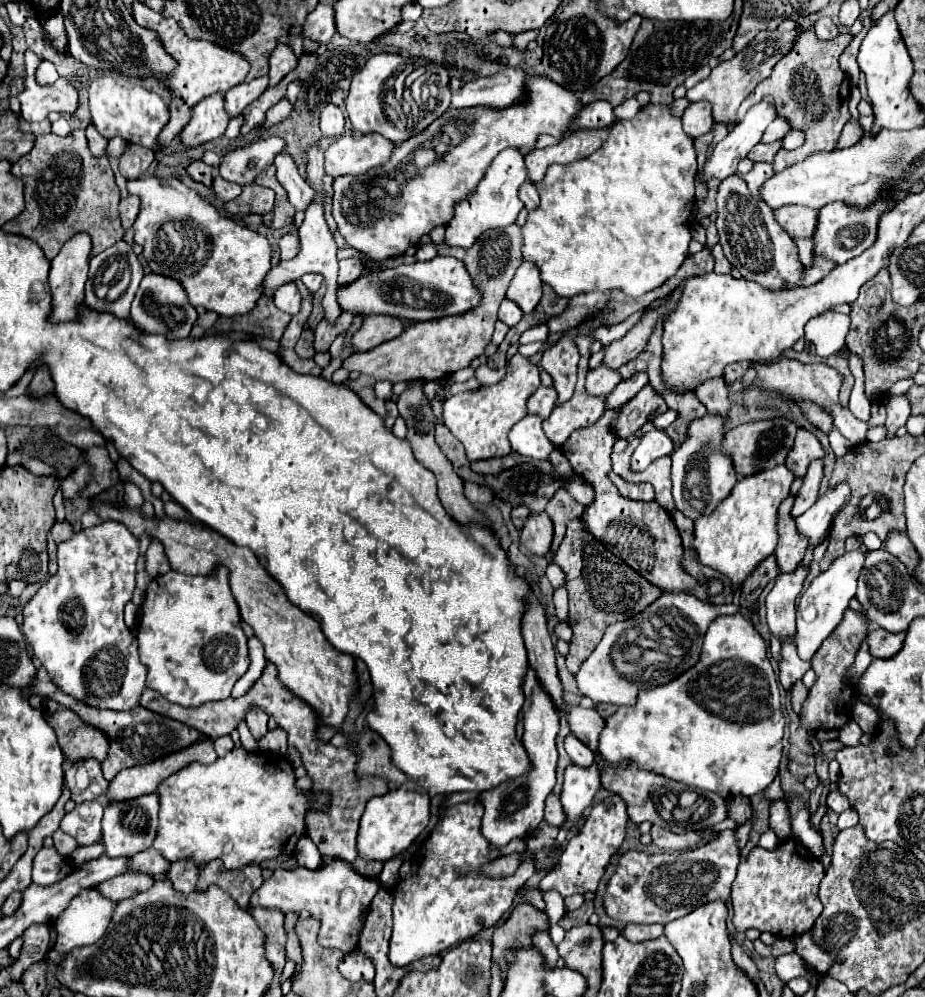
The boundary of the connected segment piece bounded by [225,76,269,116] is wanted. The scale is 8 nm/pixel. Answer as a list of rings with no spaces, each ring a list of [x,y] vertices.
[[[269,76],[263,78],[255,78],[251,82],[243,82],[233,86],[227,94],[225,94],[225,110],[229,116],[237,116],[241,114],[251,102],[255,102],[269,86]]]

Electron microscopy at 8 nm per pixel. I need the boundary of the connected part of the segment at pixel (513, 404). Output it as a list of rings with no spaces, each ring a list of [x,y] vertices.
[[[519,352],[507,362],[507,374],[501,382],[493,384],[493,386],[481,386],[477,390],[469,390],[469,392],[461,392],[455,394],[451,398],[445,400],[443,404],[443,424],[453,432],[453,436],[465,446],[467,458],[469,460],[483,460],[483,458],[493,458],[493,456],[505,456],[511,452],[511,444],[509,444],[509,430],[515,422],[519,422],[523,416],[527,416],[527,408],[525,402],[527,398],[541,386],[541,378],[539,378],[539,366],[533,364],[527,356],[521,356]]]

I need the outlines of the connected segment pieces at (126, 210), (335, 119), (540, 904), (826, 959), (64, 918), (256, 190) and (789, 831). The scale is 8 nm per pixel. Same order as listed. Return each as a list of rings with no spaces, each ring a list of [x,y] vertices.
[[[127,196],[121,200],[119,204],[119,214],[121,214],[121,222],[123,222],[123,228],[129,230],[139,214],[139,208],[141,208],[141,198],[139,196]]]
[[[327,104],[321,110],[321,132],[331,138],[339,138],[345,132],[345,116],[335,104]]]
[[[523,888],[521,891],[524,894],[524,897],[528,899],[528,901],[533,904],[533,906],[539,910],[544,910],[545,903],[542,898],[542,891],[540,889],[533,889],[533,890],[524,890]]]
[[[801,934],[795,938],[795,952],[807,962],[811,964],[819,974],[825,974],[827,968],[831,968],[833,964],[833,958],[821,950],[813,940],[811,940],[811,934]]]
[[[85,888],[83,892],[79,892],[71,900],[71,904],[61,912],[61,916],[55,918],[55,922],[51,924],[51,944],[49,944],[49,952],[47,952],[49,960],[53,964],[59,964],[61,958],[65,954],[69,954],[71,950],[95,944],[105,934],[115,908],[117,908],[117,902],[101,896],[101,892],[97,888]]]
[[[249,184],[243,186],[243,192],[225,206],[229,214],[247,214],[247,212],[267,214],[273,212],[275,208],[275,192],[261,184]]]
[[[775,800],[769,806],[771,810],[771,830],[779,836],[779,840],[787,840],[793,836],[793,828],[791,828],[791,814],[789,814],[789,806],[785,800]]]

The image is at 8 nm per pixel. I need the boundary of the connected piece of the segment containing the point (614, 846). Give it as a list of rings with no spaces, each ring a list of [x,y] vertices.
[[[611,794],[599,804],[593,806],[591,814],[587,816],[585,824],[581,830],[567,842],[563,854],[559,856],[557,868],[549,870],[543,880],[539,882],[539,888],[543,892],[557,890],[563,898],[573,896],[573,894],[585,894],[585,892],[595,892],[599,886],[599,880],[603,878],[607,864],[611,862],[613,854],[617,854],[623,838],[625,838],[625,826],[627,826],[627,804],[623,802],[621,796]]]

